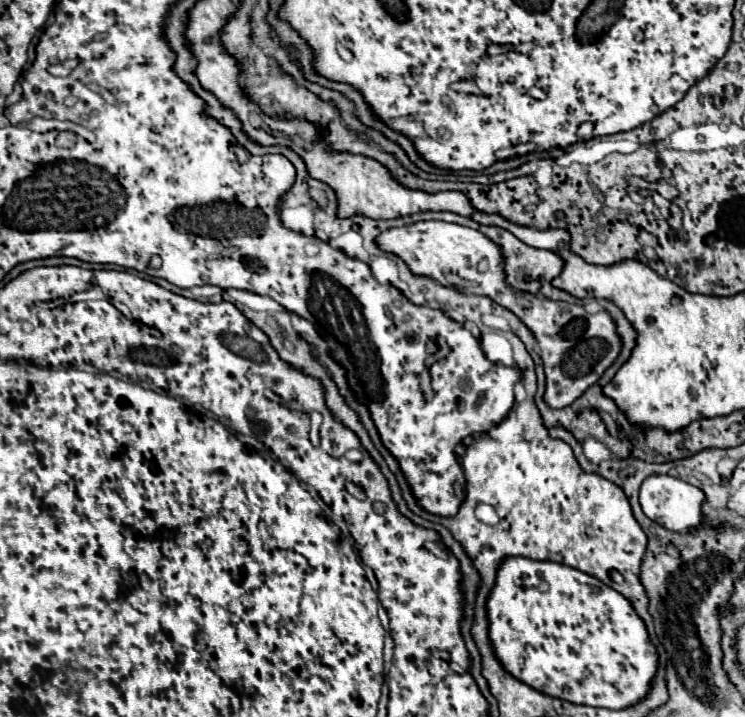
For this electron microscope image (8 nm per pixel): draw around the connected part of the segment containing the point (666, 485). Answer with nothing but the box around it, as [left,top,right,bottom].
[639,476,703,532]

